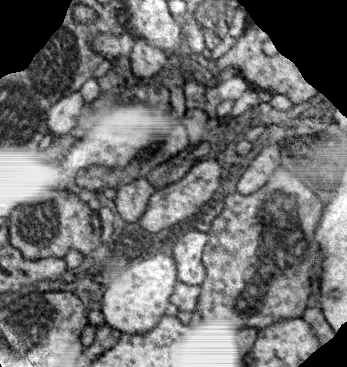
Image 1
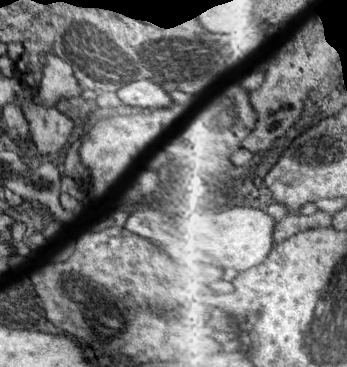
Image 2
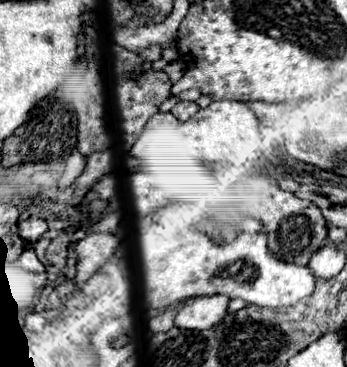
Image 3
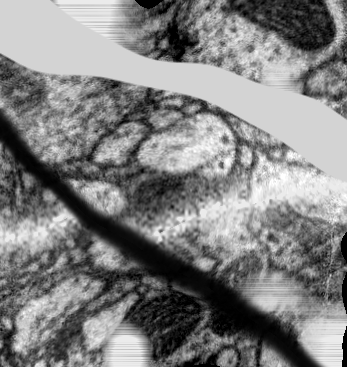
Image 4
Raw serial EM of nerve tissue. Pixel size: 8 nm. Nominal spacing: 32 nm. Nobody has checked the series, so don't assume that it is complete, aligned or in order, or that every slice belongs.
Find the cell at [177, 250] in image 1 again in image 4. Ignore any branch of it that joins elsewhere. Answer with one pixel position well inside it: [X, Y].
[116, 149]

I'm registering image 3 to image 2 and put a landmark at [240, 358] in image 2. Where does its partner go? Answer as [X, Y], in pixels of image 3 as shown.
[172, 34]

